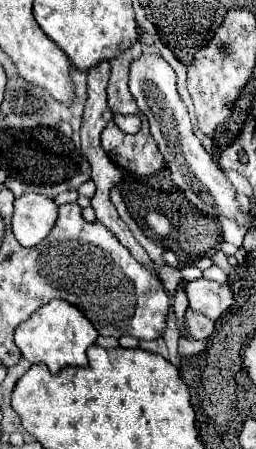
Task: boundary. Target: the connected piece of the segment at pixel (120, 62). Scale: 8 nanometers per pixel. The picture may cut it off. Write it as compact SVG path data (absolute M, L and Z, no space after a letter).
M136 41L132 47L122 51L120 55L112 57L110 65L110 83L108 83L108 107L114 115L140 115L140 109L136 107L136 101L132 93L128 91L128 65L132 59L142 55L140 41Z

